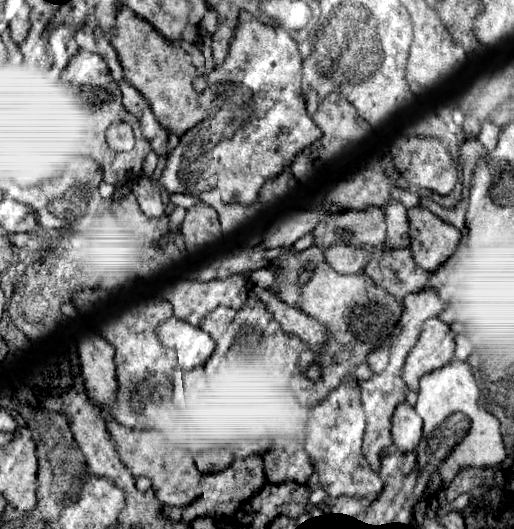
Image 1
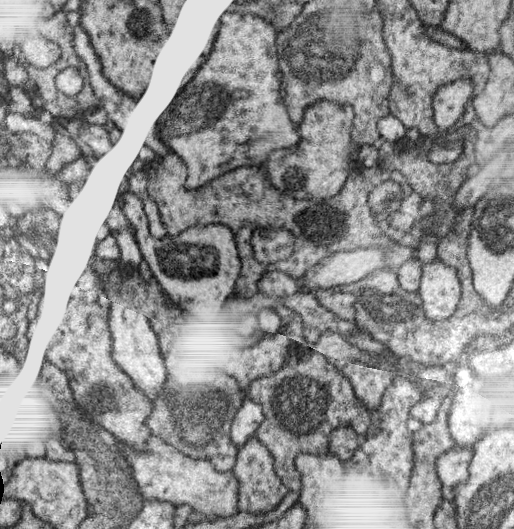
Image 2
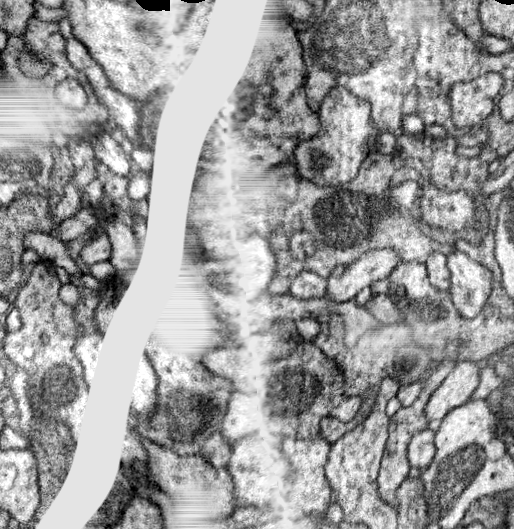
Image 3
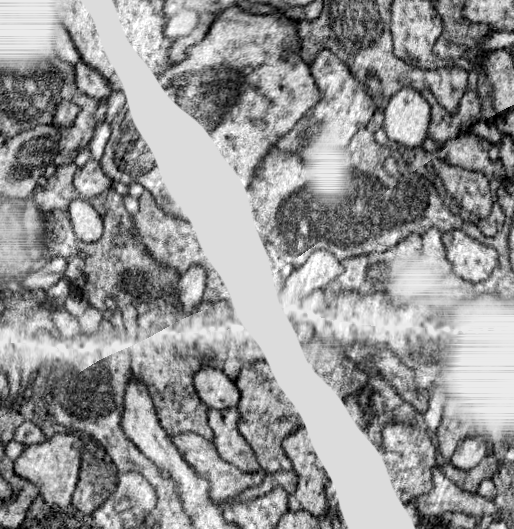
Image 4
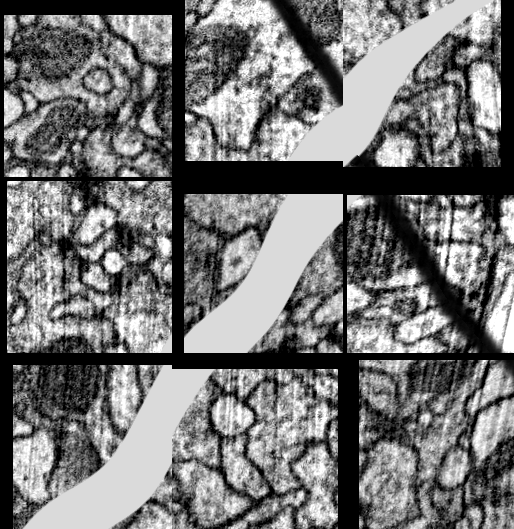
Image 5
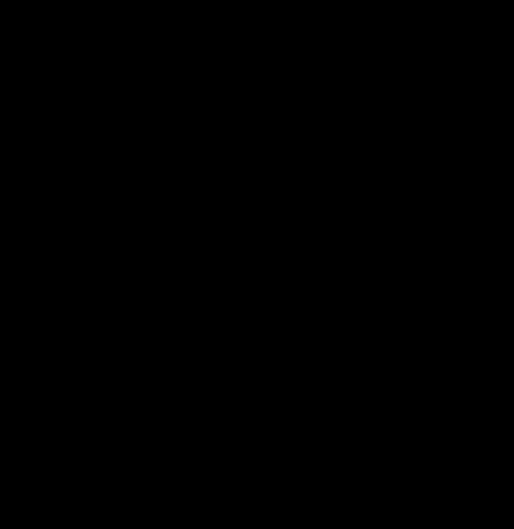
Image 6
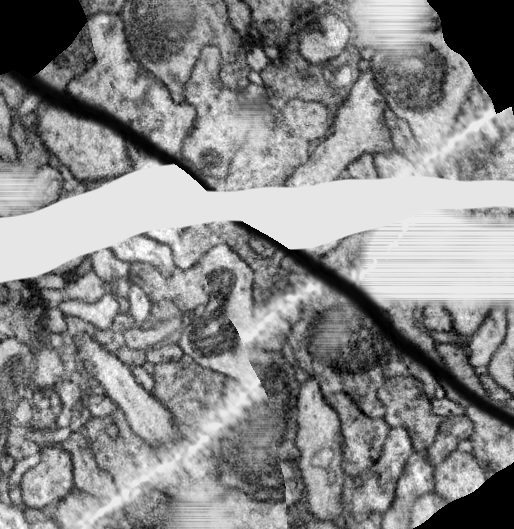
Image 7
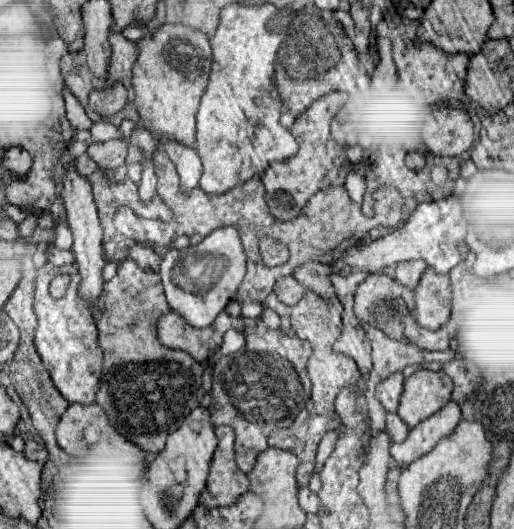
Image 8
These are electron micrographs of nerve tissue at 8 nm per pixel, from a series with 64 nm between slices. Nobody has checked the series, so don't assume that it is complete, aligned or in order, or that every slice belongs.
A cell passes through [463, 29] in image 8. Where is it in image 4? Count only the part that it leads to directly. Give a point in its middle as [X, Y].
[506, 0]

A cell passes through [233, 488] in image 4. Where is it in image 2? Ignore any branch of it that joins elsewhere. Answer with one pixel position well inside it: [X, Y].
[167, 474]

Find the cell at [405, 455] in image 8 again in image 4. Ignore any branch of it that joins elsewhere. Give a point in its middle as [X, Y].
[470, 454]

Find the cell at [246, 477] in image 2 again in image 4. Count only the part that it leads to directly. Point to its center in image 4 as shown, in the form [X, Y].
[233, 448]

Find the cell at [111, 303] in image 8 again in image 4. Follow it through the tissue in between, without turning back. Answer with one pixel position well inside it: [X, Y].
[163, 355]

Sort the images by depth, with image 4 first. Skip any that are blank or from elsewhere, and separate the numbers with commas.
4, 5, 1, 3, 2, 7, 8

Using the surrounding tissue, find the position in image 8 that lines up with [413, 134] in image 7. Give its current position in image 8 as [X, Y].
[471, 264]

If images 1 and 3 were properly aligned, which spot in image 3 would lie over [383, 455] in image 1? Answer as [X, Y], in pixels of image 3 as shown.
[398, 481]

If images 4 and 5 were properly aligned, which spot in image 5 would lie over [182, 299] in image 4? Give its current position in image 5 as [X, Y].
[236, 264]

